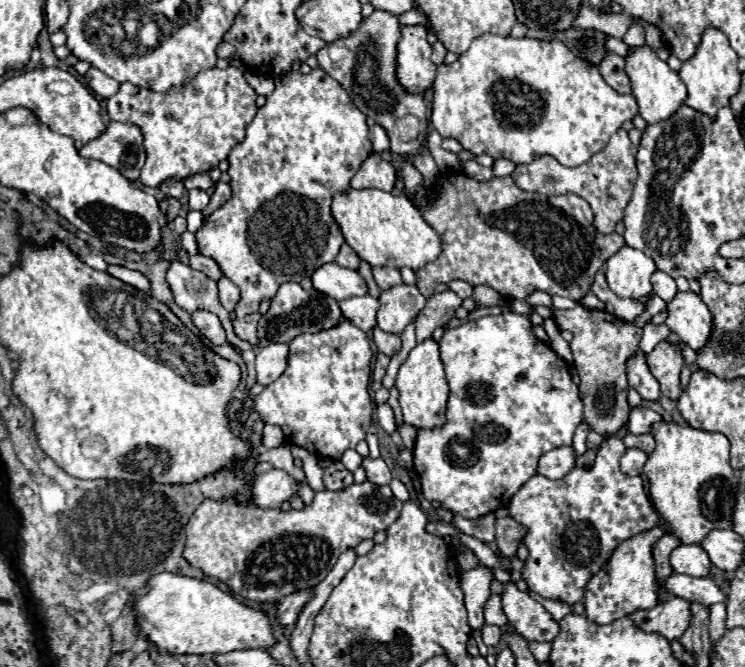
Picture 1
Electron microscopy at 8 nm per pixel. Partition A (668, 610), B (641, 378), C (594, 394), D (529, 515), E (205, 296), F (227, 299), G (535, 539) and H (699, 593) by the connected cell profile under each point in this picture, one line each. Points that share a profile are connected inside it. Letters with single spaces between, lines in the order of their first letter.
A
B
C
D G
E
F
H

